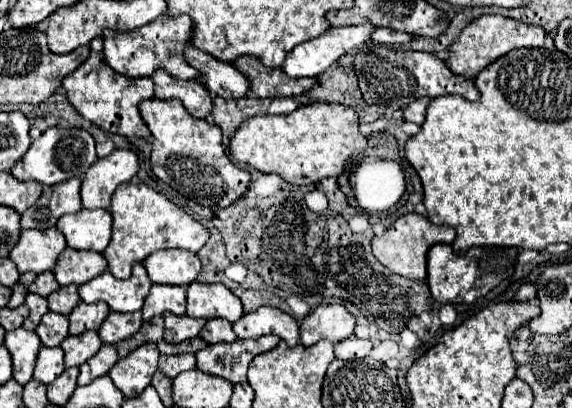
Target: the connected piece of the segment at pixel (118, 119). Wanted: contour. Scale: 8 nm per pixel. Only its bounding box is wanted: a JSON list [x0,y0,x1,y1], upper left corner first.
[63,37,155,139]

